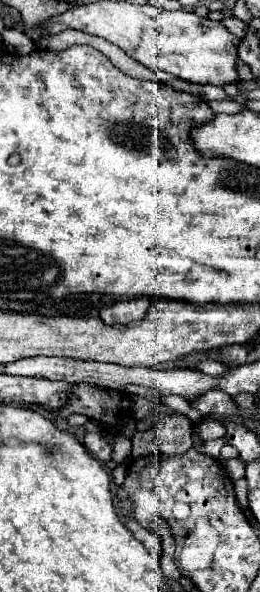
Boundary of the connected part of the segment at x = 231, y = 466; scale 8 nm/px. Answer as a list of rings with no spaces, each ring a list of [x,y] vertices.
[[[228,460],[228,462],[224,462],[224,466],[226,466],[226,472],[230,474],[230,478],[234,478],[234,480],[244,478],[244,462],[242,460]]]

